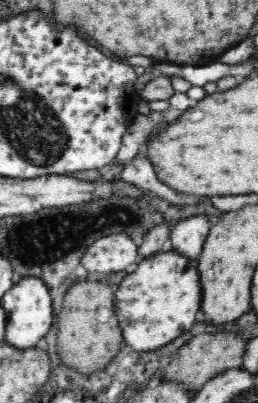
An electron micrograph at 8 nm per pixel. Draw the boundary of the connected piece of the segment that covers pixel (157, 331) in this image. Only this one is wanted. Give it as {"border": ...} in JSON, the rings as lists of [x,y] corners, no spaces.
{"border":[[[171,247],[144,258],[137,265],[136,271],[127,274],[122,282],[115,286],[114,308],[126,344],[136,352],[146,352],[166,346],[168,342],[176,340],[182,332],[189,331],[194,326],[201,316],[202,287],[198,268],[194,267],[185,254]]]}

